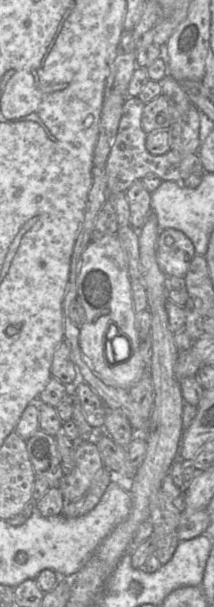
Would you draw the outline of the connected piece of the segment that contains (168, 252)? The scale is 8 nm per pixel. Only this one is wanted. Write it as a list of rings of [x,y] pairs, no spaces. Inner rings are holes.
[[[170,228],[159,232],[156,255],[167,277],[185,277],[196,253],[192,241],[183,232]]]

